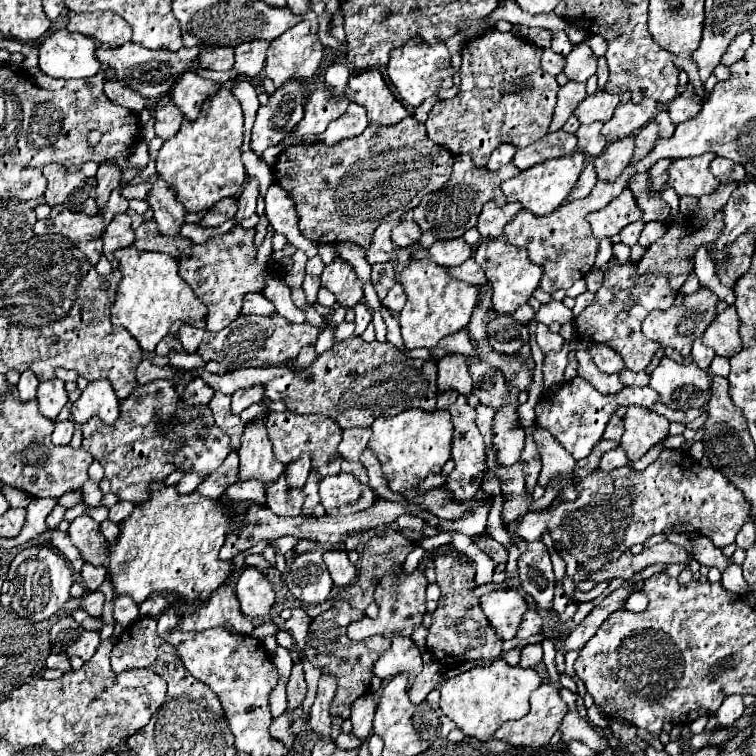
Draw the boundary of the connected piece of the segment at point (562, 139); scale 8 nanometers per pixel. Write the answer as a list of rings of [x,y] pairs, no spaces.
[[[560,129],[556,133],[546,133],[538,143],[528,145],[526,149],[518,149],[512,163],[522,171],[522,169],[538,165],[550,157],[570,155],[574,149],[576,149],[574,135]]]

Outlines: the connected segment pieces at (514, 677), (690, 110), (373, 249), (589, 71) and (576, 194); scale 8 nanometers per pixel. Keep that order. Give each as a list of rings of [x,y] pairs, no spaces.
[[[496,659],[490,667],[476,667],[444,681],[440,687],[440,709],[456,721],[464,735],[488,741],[502,723],[522,719],[530,711],[530,693],[540,685],[542,677],[534,669],[510,667],[506,661]]]
[[[684,87],[682,93],[676,95],[676,99],[670,103],[668,107],[668,113],[670,113],[670,119],[674,125],[682,123],[682,121],[688,121],[692,119],[694,113],[700,111],[704,101],[698,101],[696,99],[696,93],[692,91],[692,87]]]
[[[400,219],[390,221],[390,223],[382,223],[376,231],[374,231],[374,239],[370,243],[370,247],[366,249],[366,261],[370,265],[374,263],[386,263],[392,259],[392,251],[394,251],[394,243],[390,239],[390,231],[392,227],[400,223]]]
[[[586,43],[574,47],[572,53],[566,57],[564,73],[572,81],[586,81],[588,77],[592,77],[596,73],[596,55],[592,53],[592,49]]]
[[[588,163],[588,165],[584,167],[584,171],[582,171],[580,179],[578,179],[578,185],[574,185],[574,191],[570,193],[570,199],[566,199],[566,203],[586,197],[586,195],[592,191],[592,187],[596,185],[596,181],[598,181],[598,179],[596,179],[594,167],[592,167],[592,163]]]

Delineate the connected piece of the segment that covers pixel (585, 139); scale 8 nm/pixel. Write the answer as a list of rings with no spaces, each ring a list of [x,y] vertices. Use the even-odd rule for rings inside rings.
[[[596,121],[592,125],[580,125],[580,129],[576,131],[576,139],[578,139],[578,149],[590,157],[596,157],[604,151],[604,147],[608,145],[608,141],[604,139],[602,131],[602,121]]]

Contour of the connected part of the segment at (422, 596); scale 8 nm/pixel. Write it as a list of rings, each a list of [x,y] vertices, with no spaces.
[[[396,563],[390,573],[384,575],[384,579],[378,583],[376,587],[376,603],[380,607],[380,615],[376,619],[364,617],[356,623],[350,623],[346,629],[346,635],[350,641],[362,641],[370,635],[380,635],[386,631],[386,637],[390,637],[394,631],[410,637],[414,627],[422,623],[422,617],[426,613],[426,587],[428,587],[428,579],[424,575],[424,571],[412,571],[412,573],[404,573],[404,565]]]

